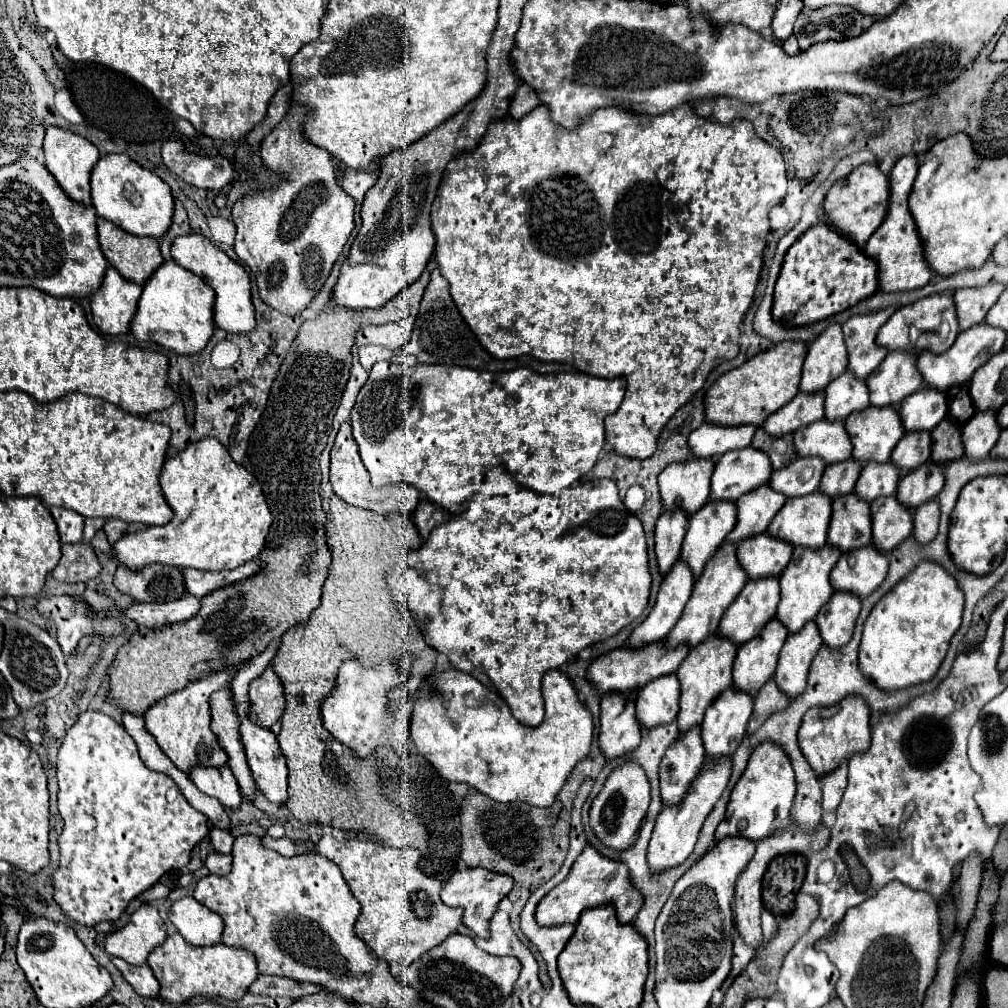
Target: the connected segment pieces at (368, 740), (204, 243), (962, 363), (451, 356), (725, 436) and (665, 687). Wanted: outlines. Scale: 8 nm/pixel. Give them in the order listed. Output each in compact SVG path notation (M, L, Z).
M405 653L401 657L401 671L397 671L395 661L383 661L377 667L365 669L361 667L359 661L345 661L339 667L337 673L337 687L331 693L329 699L325 699L321 707L323 715L323 727L343 745L353 749L359 757L367 757L375 747L379 745L389 745L393 747L401 757L405 757L409 751L413 751L413 739L409 733L409 719L411 719L411 707L415 703L415 697L419 695L413 693L409 695L409 705L405 705L405 711L397 711L395 719L387 713L387 691L393 687L401 687L409 675L413 655Z
M189 233L173 241L173 259L187 271L201 277L215 291L215 325L227 333L251 333L255 331L255 307L251 303L251 279L243 265L229 259L207 237Z
M981 323L981 325L975 325L975 327L959 333L957 341L949 347L949 351L941 353L941 355L933 355L929 351L921 353L917 357L917 369L919 369L921 377L923 377L925 387L947 391L951 387L965 387L965 385L969 385L973 373L981 365L985 365L985 361L989 361L989 357L993 357L993 353L1001 351L1003 341L1005 341L1005 331Z
M433 269L431 281L425 289L425 295L421 299L419 315L413 327L413 333L409 341L403 345L403 351L409 355L415 355L419 363L437 363L437 365L459 365L479 371L503 371L507 367L507 361L493 359L487 349L477 341L469 325L463 323L463 317L459 309L455 307L451 295L449 295L449 283L441 275L439 269Z
M703 423L699 429L695 429L689 435L687 445L695 459L709 459L709 457L719 457L727 451L749 447L753 433L755 433L753 425L715 427L715 425Z
M665 675L641 689L637 695L637 721L641 731L673 723L679 709L679 685L675 675Z

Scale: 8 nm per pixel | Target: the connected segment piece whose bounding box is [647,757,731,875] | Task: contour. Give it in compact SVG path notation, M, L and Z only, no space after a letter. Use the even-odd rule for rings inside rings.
M721 757L719 761L709 761L709 765L703 765L699 777L693 781L685 801L679 807L665 807L659 813L659 817L655 821L653 837L651 837L649 849L647 849L647 865L653 875L659 875L667 869L681 865L693 853L693 847L697 843L697 835L703 827L703 821L705 821L707 813L713 809L713 805L719 801L721 793L725 791L729 775L731 775L729 757Z

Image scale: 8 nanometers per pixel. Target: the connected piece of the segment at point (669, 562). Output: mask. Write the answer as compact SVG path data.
M673 509L669 513L661 513L655 525L655 555L659 573L667 575L679 559L681 543L685 537L687 517L681 509Z

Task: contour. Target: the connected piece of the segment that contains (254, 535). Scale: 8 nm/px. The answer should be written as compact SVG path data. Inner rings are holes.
M201 439L167 459L159 481L173 519L167 525L149 527L119 539L113 545L113 561L133 571L153 563L197 571L225 571L259 555L273 523L271 511L259 481L233 461L217 439Z

